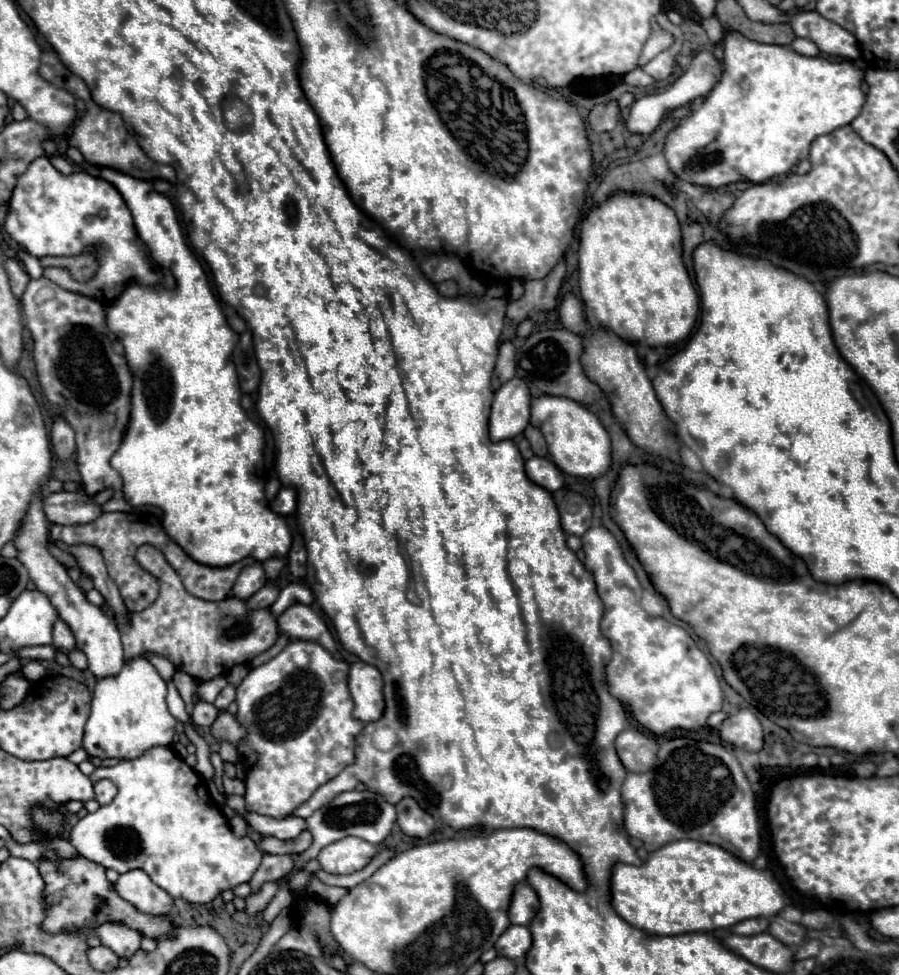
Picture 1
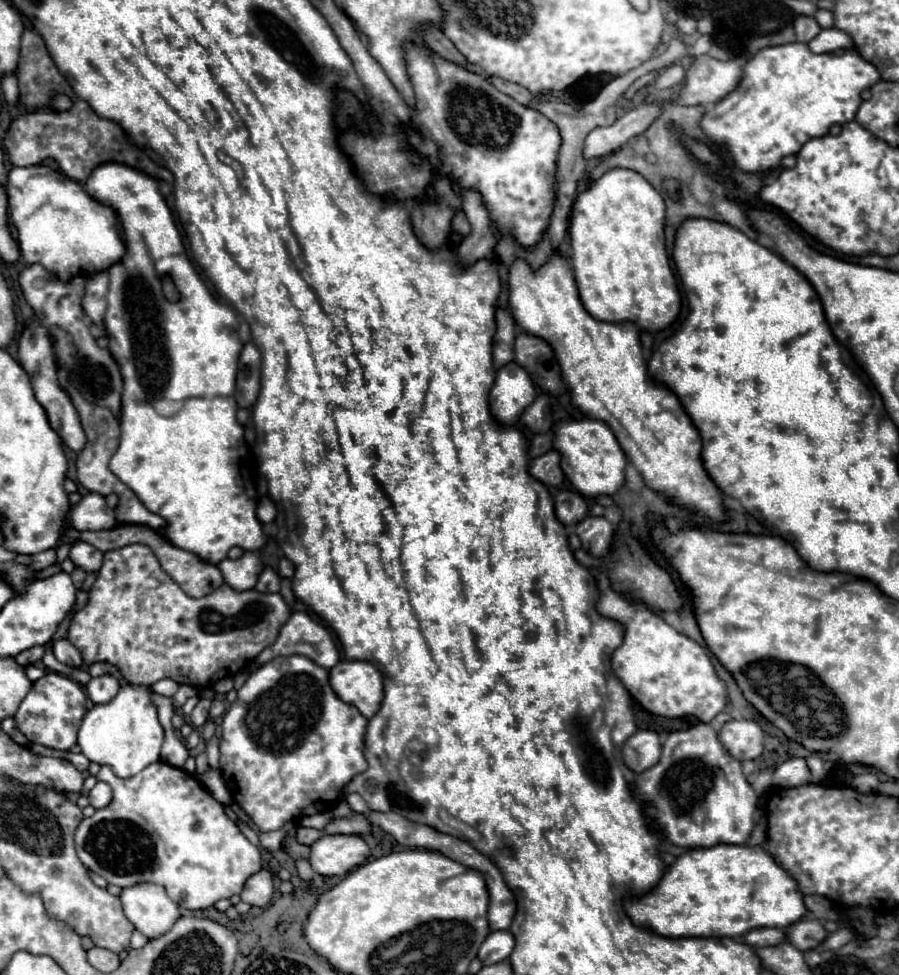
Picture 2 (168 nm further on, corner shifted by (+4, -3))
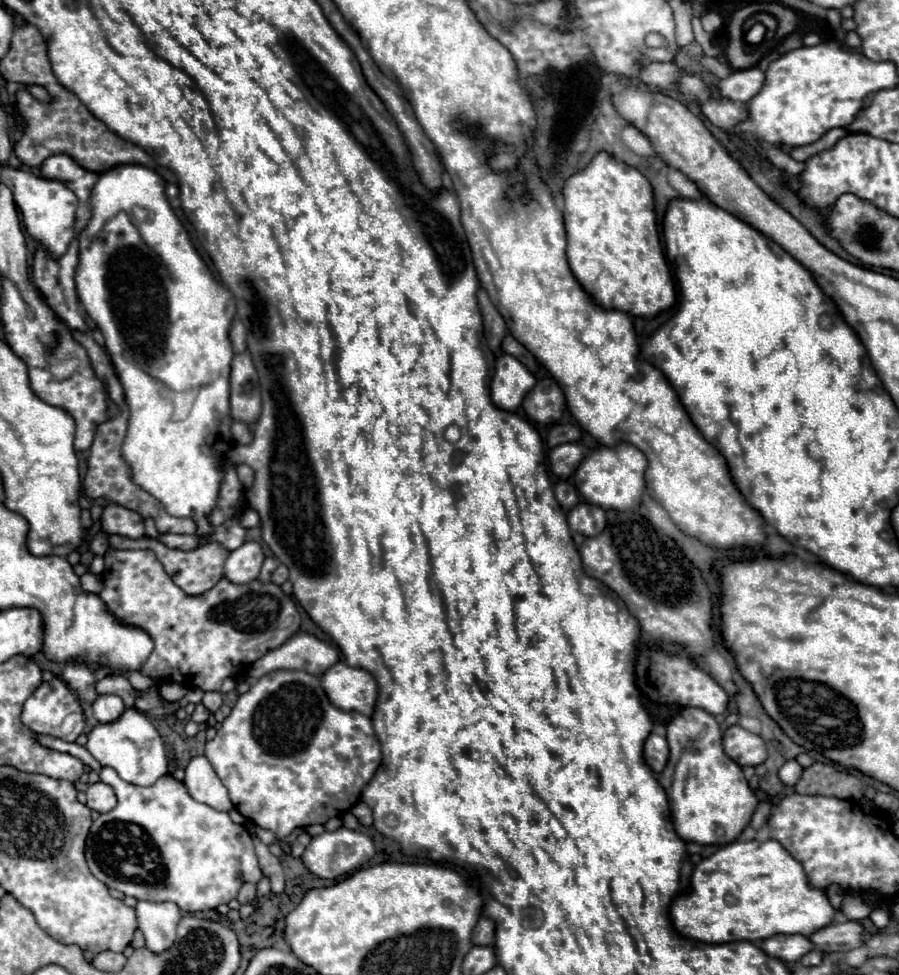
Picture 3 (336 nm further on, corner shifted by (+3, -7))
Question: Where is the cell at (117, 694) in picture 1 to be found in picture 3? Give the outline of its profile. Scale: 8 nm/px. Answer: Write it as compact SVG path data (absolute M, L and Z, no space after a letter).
M126 707L126 711L110 723L98 723L90 733L88 733L88 743L86 749L94 755L94 759L104 765L112 767L120 779L132 785L152 785L156 779L168 773L168 757L166 757L166 747L152 725L152 721L140 713L136 707Z

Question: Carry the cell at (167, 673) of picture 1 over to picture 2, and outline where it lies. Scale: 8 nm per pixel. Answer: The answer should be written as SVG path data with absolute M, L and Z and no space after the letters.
M161 679L159 683L153 683L153 685L151 685L151 689L153 689L155 693L165 695L165 697L173 697L175 691L177 691L177 687L179 687L179 685L177 685L173 679Z

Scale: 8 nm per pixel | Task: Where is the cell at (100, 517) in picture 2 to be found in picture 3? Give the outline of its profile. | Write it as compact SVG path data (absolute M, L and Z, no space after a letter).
M114 503L104 507L102 517L100 517L100 525L102 525L102 531L106 531L110 535L116 533L116 535L124 535L130 539L144 537L142 517L130 509L114 505Z

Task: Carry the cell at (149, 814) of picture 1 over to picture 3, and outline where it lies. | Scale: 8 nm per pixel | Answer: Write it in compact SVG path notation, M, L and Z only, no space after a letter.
M102 767L100 781L114 789L118 805L92 823L86 839L86 861L90 873L106 887L136 899L174 901L184 913L200 913L236 899L246 881L258 883L262 879L262 869L246 827L236 825L228 813L192 799L182 781L162 775L154 785L138 787L124 783L110 767Z

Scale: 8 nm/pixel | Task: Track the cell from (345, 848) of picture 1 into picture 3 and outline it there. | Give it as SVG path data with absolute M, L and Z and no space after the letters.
M340 827L338 831L324 831L322 835L316 835L310 845L306 847L302 861L304 865L322 879L338 879L362 865L366 865L370 859L374 857L374 843L370 841L370 837L366 837L364 833L358 831L350 831L346 827Z

